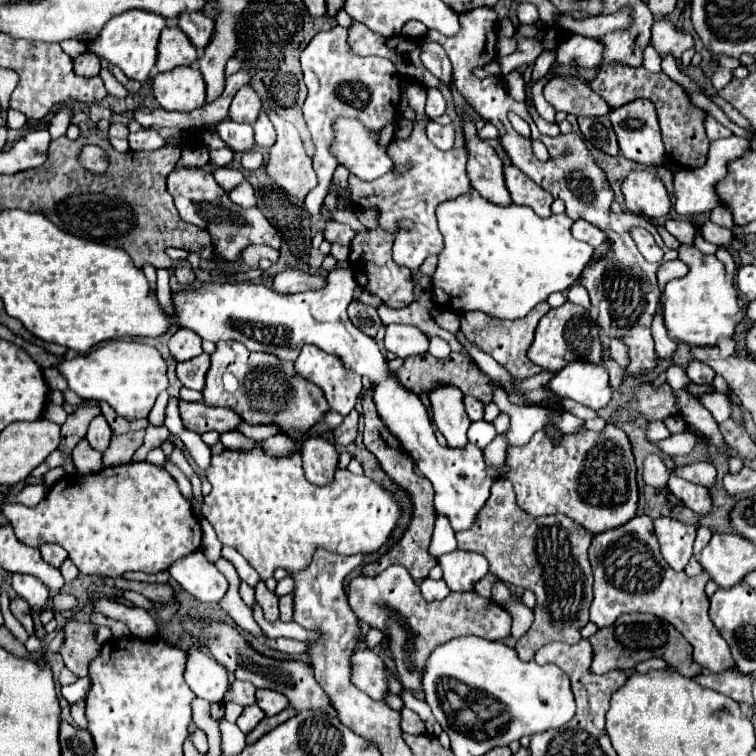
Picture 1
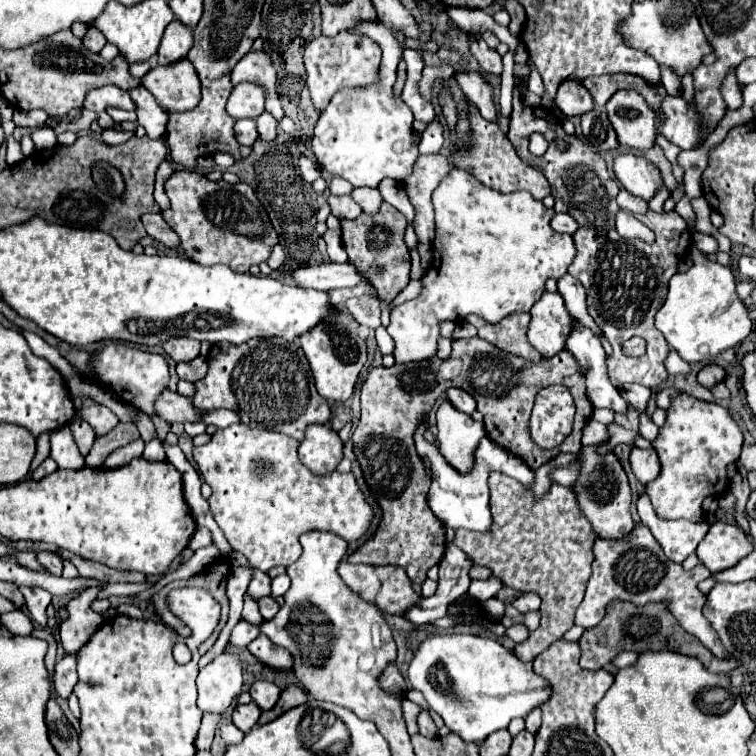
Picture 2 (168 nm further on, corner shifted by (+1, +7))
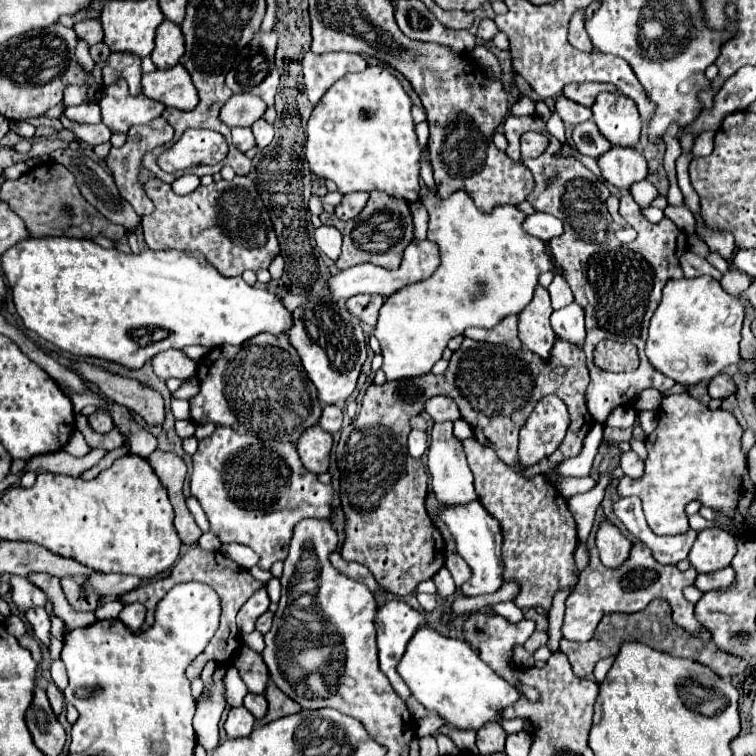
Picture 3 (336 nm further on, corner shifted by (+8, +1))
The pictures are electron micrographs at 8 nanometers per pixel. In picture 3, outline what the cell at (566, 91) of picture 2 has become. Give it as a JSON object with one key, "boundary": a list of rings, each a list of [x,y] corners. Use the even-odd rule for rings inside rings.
{"boundary":[[[560,95],[556,99],[556,113],[560,115],[560,119],[566,125],[578,125],[578,123],[584,123],[592,117],[592,111],[588,107],[572,103],[570,99],[564,99],[564,95]]]}

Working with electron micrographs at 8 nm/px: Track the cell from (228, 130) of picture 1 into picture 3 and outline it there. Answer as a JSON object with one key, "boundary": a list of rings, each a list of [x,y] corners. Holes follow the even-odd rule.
{"boundary":[[[238,127],[232,129],[232,143],[242,153],[246,153],[248,149],[252,149],[256,145],[252,131],[250,129],[238,129]]]}

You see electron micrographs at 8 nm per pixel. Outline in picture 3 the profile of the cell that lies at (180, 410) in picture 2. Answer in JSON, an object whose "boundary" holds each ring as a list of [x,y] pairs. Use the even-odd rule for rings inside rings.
{"boundary":[[[78,363],[78,371],[88,381],[98,385],[104,397],[108,397],[114,403],[122,403],[124,407],[134,411],[138,417],[142,417],[148,425],[154,427],[164,423],[164,401],[154,389],[128,377],[110,375],[102,371],[100,367],[94,367],[88,363]]]}

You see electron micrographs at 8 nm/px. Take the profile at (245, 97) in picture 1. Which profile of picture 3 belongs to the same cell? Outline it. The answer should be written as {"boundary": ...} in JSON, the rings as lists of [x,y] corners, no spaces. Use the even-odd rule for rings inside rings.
{"boundary":[[[232,95],[220,111],[220,121],[228,127],[252,127],[266,111],[266,103],[254,95]]]}

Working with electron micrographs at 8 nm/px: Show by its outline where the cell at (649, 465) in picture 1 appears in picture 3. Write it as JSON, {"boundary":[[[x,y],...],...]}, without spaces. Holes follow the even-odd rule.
{"boundary":[[[628,451],[628,453],[622,453],[620,469],[624,471],[624,475],[636,479],[636,477],[640,477],[644,473],[644,461],[640,461],[634,451]]]}

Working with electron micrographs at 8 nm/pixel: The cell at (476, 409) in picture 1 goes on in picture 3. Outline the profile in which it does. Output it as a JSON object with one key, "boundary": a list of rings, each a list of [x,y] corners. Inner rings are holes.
{"boundary":[[[442,395],[428,399],[424,403],[424,409],[434,421],[456,421],[456,419],[460,419],[460,411],[458,411],[456,403],[448,397],[442,397]]]}

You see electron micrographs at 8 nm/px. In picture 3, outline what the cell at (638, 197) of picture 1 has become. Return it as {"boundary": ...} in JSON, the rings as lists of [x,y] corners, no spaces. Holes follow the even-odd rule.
{"boundary":[[[616,147],[598,157],[598,165],[606,183],[618,187],[620,191],[628,191],[634,181],[642,181],[648,175],[646,159],[634,147]]]}

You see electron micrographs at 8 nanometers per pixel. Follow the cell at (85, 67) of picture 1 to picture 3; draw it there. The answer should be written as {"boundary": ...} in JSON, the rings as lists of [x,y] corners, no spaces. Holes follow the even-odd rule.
{"boundary":[[[90,19],[78,21],[78,23],[74,23],[74,31],[88,45],[102,43],[102,39],[104,39],[104,29],[102,29],[102,23],[100,21],[90,21]]]}

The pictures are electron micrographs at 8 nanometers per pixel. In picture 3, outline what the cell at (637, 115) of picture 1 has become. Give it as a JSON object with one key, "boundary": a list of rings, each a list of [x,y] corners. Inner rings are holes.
{"boundary":[[[600,93],[590,109],[592,121],[612,145],[634,147],[638,143],[642,121],[632,99],[620,93]]]}

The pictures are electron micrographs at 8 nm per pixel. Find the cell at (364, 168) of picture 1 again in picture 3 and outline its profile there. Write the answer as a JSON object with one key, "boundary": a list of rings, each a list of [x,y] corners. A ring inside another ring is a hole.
{"boundary":[[[368,67],[362,73],[348,73],[334,83],[324,99],[314,107],[306,127],[306,161],[314,175],[330,179],[338,185],[338,191],[384,191],[388,195],[400,195],[410,203],[418,201],[420,191],[420,153],[414,121],[410,115],[412,101],[402,89],[400,81],[386,67]]]}

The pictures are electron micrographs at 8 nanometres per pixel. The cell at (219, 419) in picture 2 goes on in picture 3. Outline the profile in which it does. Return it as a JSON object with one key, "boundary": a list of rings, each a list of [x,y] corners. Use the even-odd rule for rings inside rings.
{"boundary":[[[172,397],[172,415],[174,415],[174,419],[190,419],[188,401],[184,401],[184,399],[174,399],[174,397]]]}

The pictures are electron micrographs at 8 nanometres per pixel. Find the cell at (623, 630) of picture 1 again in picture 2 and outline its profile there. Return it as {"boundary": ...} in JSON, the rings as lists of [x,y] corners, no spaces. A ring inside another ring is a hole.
{"boundary":[[[613,601],[607,607],[607,615],[603,617],[603,621],[591,629],[587,629],[583,633],[583,637],[579,639],[581,645],[581,667],[583,669],[601,669],[607,663],[611,663],[621,651],[651,651],[651,649],[673,649],[679,651],[683,655],[691,655],[695,659],[699,659],[707,671],[711,673],[729,673],[735,665],[739,665],[735,659],[723,659],[719,661],[717,657],[713,657],[693,635],[685,633],[677,619],[667,611],[665,603],[649,603],[645,607],[637,607],[633,603],[625,603],[625,601]]]}

